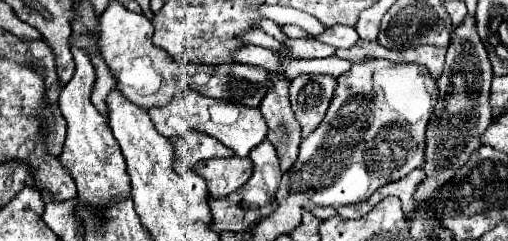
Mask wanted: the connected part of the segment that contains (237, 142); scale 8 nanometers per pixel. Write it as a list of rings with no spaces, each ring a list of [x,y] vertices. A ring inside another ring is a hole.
[[[185,88],[183,92],[175,94],[167,106],[161,108],[149,108],[147,114],[151,116],[155,128],[159,134],[167,138],[183,136],[187,130],[197,130],[205,132],[217,140],[221,140],[227,148],[235,150],[237,156],[249,156],[251,148],[255,148],[267,132],[267,126],[263,122],[263,116],[259,114],[259,108],[249,108],[249,106],[239,106],[231,102],[223,102],[217,98],[207,98],[205,94],[199,94],[195,88]]]

